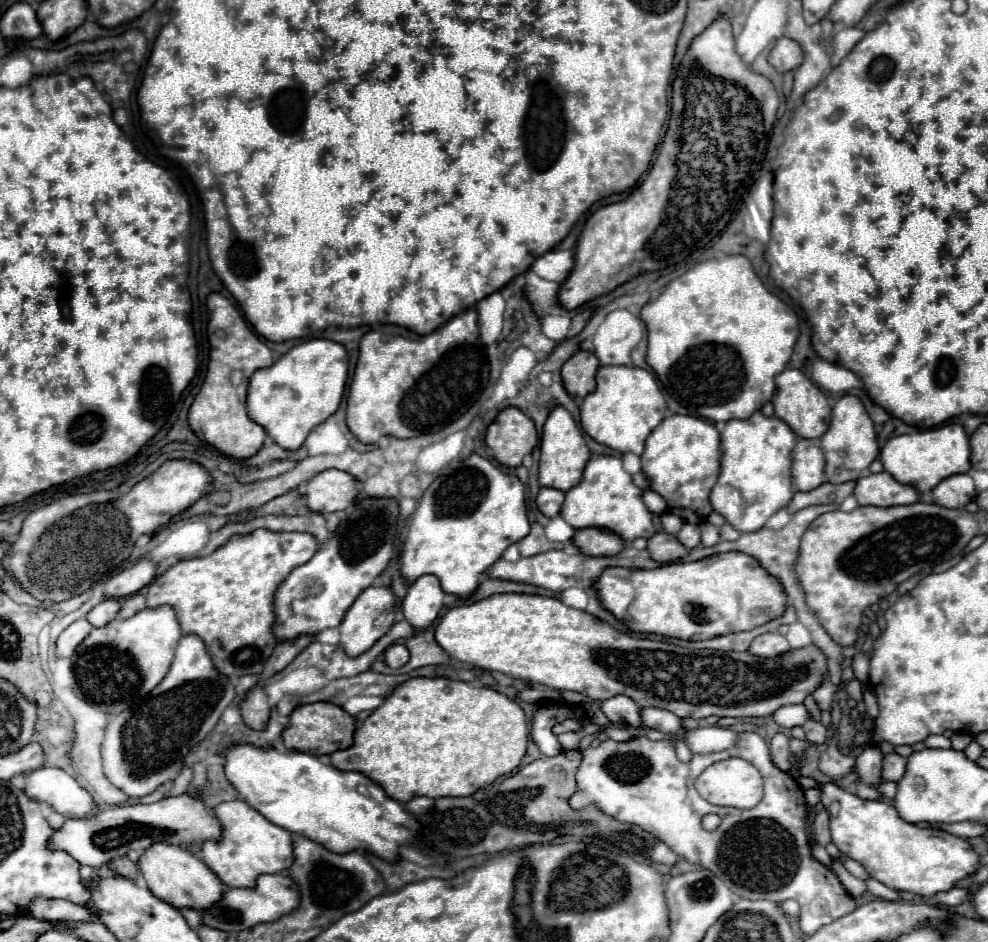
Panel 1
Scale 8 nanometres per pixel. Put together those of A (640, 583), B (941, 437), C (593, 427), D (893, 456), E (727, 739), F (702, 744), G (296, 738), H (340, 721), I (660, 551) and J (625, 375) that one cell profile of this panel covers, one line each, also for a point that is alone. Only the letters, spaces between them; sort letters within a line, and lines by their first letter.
A
B D
C J
E F
G H
I

